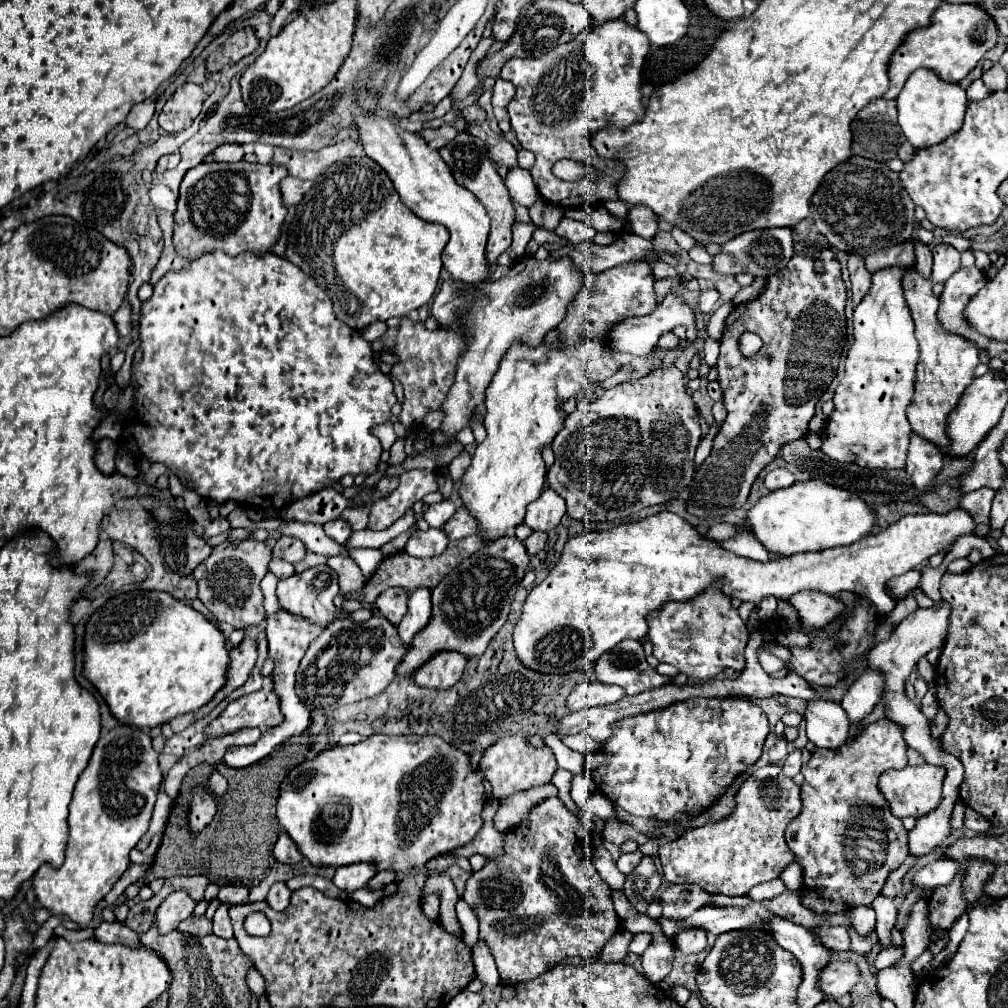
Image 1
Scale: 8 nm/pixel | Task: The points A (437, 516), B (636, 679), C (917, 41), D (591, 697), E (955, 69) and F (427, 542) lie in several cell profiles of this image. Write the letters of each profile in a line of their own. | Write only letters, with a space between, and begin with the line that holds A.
A
B
C E
D
F

